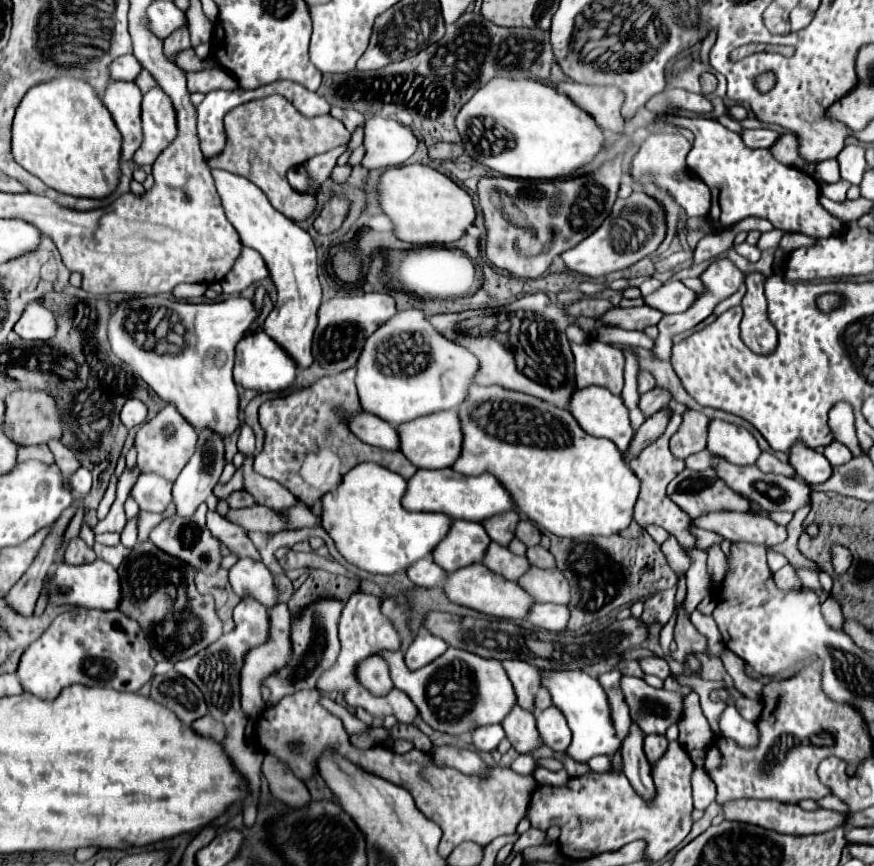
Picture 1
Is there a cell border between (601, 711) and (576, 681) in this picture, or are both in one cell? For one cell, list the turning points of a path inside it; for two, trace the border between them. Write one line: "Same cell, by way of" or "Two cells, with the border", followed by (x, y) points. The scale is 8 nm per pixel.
Same cell, by way of (594, 694)

